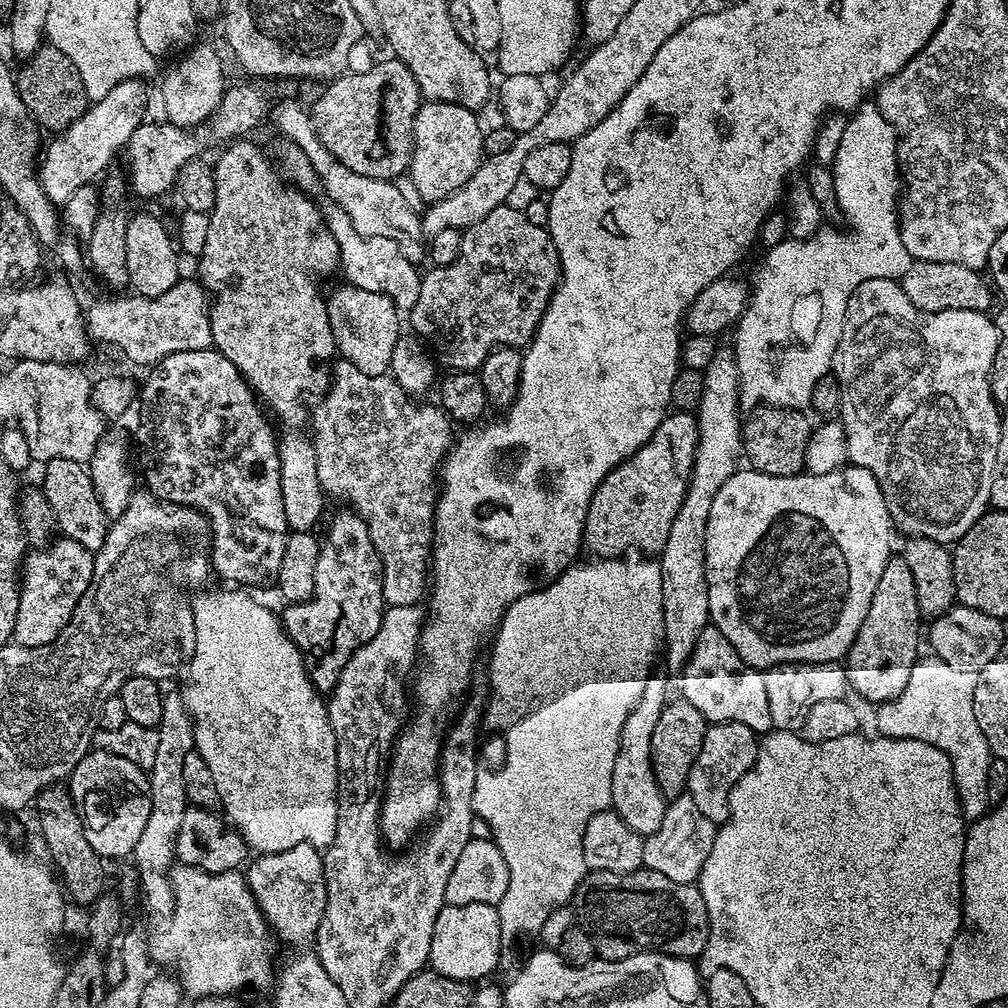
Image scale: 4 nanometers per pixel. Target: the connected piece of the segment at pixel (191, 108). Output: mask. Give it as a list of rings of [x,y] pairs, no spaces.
[[[193,43],[185,55],[164,76],[164,112],[180,128],[195,128],[216,115],[224,100],[224,64],[208,44]]]

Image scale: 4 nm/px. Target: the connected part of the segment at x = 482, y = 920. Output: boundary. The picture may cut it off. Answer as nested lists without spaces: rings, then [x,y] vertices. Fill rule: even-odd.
[[[470,902],[466,906],[445,904],[434,922],[428,964],[431,971],[461,982],[480,982],[500,964],[500,948],[505,947],[500,929],[500,910],[495,904]]]

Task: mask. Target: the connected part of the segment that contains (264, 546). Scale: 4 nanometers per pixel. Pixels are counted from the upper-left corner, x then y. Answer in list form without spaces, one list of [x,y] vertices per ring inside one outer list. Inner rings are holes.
[[[215,347],[206,350],[182,350],[182,354],[170,354],[162,358],[151,369],[148,381],[142,384],[142,404],[144,400],[144,421],[140,424],[140,444],[144,447],[144,480],[147,491],[153,492],[160,500],[170,504],[181,504],[187,508],[196,508],[208,520],[212,533],[210,549],[210,564],[220,576],[225,576],[228,582],[244,582],[248,572],[256,568],[256,564],[272,564],[278,566],[282,562],[282,550],[286,550],[289,527],[286,522],[286,510],[282,510],[282,482],[280,481],[280,445],[278,432],[272,429],[273,421],[264,417],[265,409],[252,390],[252,385],[221,352]]]

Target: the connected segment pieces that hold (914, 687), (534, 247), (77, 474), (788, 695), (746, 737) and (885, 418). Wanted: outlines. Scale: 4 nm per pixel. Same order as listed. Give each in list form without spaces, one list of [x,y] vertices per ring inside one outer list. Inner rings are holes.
[[[935,654],[926,656],[917,659],[910,670],[906,690],[902,690],[898,698],[885,700],[875,709],[875,731],[890,738],[914,738],[918,742],[938,746],[938,750],[950,758],[960,811],[965,821],[978,820],[990,811],[986,774],[990,774],[993,757],[986,734],[982,734],[978,718],[974,718],[974,686],[978,686],[978,678],[974,673],[950,666],[949,662],[940,660]]]
[[[503,206],[498,209],[491,210],[486,218],[482,218],[476,225],[463,229],[462,232],[462,250],[458,254],[458,258],[453,264],[436,266],[431,269],[433,272],[424,272],[421,282],[421,294],[418,302],[410,310],[412,316],[411,331],[415,333],[420,340],[426,342],[427,347],[434,353],[435,359],[441,365],[445,364],[448,370],[476,370],[485,358],[491,354],[496,348],[519,348],[527,349],[532,340],[536,336],[538,326],[542,322],[542,318],[548,309],[548,303],[552,300],[552,296],[556,292],[556,286],[560,282],[560,259],[558,258],[558,250],[556,243],[552,241],[552,236],[548,232],[547,227],[535,225],[530,222],[524,211],[520,211],[516,207]]]
[[[54,458],[43,465],[42,487],[50,506],[54,506],[56,523],[65,537],[78,541],[92,553],[100,551],[106,542],[110,519],[104,512],[102,502],[96,493],[89,469],[81,461],[70,458]]]
[[[839,663],[831,664],[776,664],[764,672],[766,698],[770,702],[773,729],[800,732],[806,722],[810,706],[818,702],[842,700],[849,695],[847,671]]]
[[[742,722],[708,725],[706,738],[702,738],[702,750],[698,750],[698,758],[694,758],[694,766],[688,775],[686,794],[694,798],[694,806],[698,806],[702,816],[710,818],[712,824],[719,826],[732,819],[732,791],[742,774],[754,766],[759,749],[758,733],[750,730],[750,726],[742,726]]]
[[[870,278],[866,282],[862,282],[862,286],[858,286],[858,290],[854,290],[854,294],[850,294],[850,302],[846,306],[846,314],[844,315],[844,325],[842,326],[842,334],[838,338],[838,346],[834,350],[834,358],[832,359],[831,374],[836,376],[838,386],[841,388],[841,406],[839,423],[844,425],[846,430],[846,450],[848,451],[848,464],[857,468],[865,468],[870,470],[870,474],[874,474],[874,478],[878,478],[878,486],[882,490],[882,494],[886,498],[886,510],[890,510],[890,518],[893,525],[897,529],[900,528],[905,533],[905,537],[911,538],[921,536],[922,538],[930,538],[934,542],[945,546],[951,546],[957,540],[962,538],[962,534],[966,534],[966,530],[970,530],[970,526],[974,526],[974,522],[978,522],[978,518],[983,516],[990,508],[990,486],[994,478],[994,462],[998,454],[998,438],[1000,437],[1000,417],[1001,409],[996,403],[996,399],[992,396],[992,367],[994,366],[994,354],[998,354],[998,342],[1000,335],[996,329],[995,319],[988,312],[974,312],[972,310],[938,310],[937,312],[927,312],[926,310],[918,310],[918,306],[914,306],[914,302],[910,302],[910,298],[906,298],[906,294],[900,289],[896,280],[887,280],[886,278]]]

